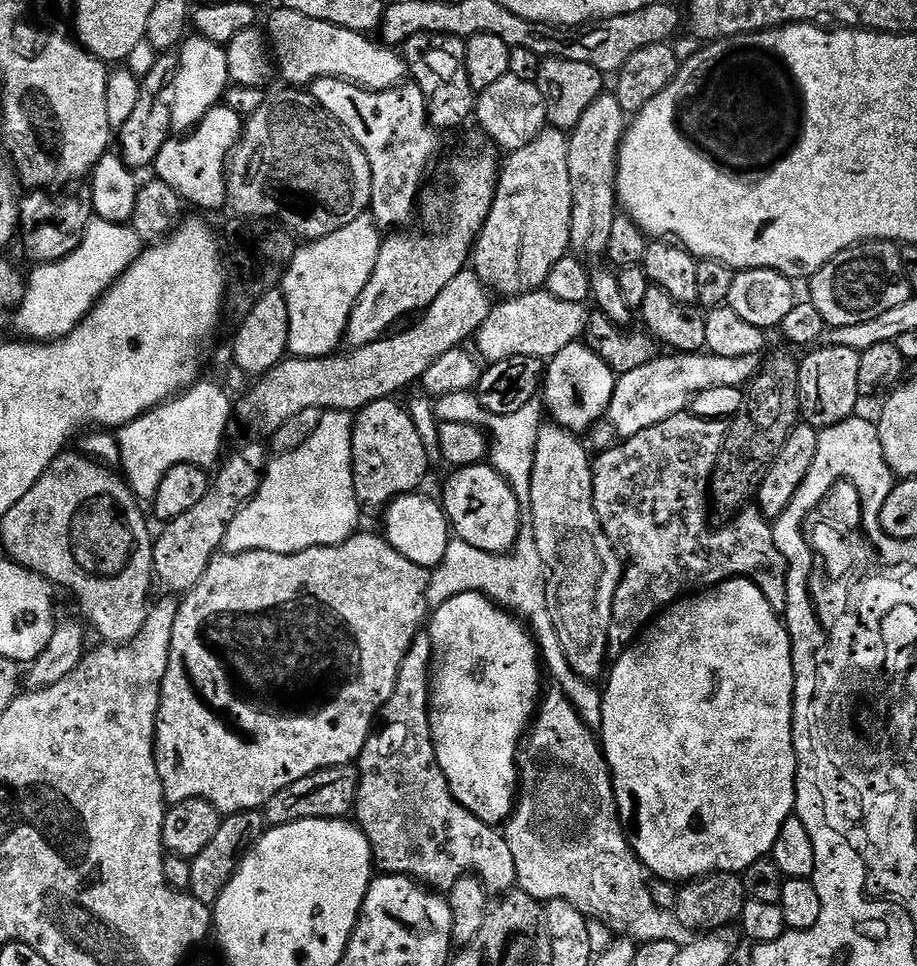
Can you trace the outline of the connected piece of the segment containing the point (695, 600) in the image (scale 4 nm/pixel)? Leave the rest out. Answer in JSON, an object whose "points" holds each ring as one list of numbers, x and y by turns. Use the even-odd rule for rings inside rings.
{"points":[[737,578,734,580,723,580,722,583,716,585,715,588,705,588,695,594,689,594,682,600,669,604,643,632,636,638,636,643,626,651,619,653,615,657,614,663,611,665,610,671,607,673,608,689,603,689,602,695,602,726,598,729,599,739,602,741,604,749,604,758,608,762,608,770,612,774,612,789,616,792,616,811,620,813,620,823,626,829,626,835,632,845,632,851,636,853,636,857,644,865,649,873,652,872,656,876,661,876,664,880,680,880,679,882,687,882,690,880,699,880,702,876,711,876,713,872,735,872,743,874,750,866,754,866,754,862,765,859,769,855,768,852,774,847,772,859,782,870,787,879,794,877,802,877,809,879,814,870,816,863,814,862,814,846,811,845,810,836,806,833,806,828,802,825,800,819,794,814,796,807,796,751,794,750,794,730,792,723,794,722,794,662,792,661,792,647,790,646,790,638,788,637,788,629,781,617,778,615,777,609,770,606,770,602,762,594,762,590,758,590,758,586,753,580]]}

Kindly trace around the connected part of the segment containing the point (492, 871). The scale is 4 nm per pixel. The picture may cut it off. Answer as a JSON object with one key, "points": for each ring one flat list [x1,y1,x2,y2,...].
{"points":[[421,634,410,646,398,670,394,694,380,711,380,715,360,752,358,771,360,785,356,795,354,820,366,834,372,847,372,859,381,873,411,876,432,890,447,890,463,876,476,876,492,894,507,894,517,887,514,854,506,846,503,831,482,822,454,798,438,766,432,741,432,727,428,721,428,693,432,675,432,638]]}

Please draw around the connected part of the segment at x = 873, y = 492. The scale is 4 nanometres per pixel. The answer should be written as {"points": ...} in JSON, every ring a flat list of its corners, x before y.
{"points":[[854,414,849,420,843,420,842,423,820,432,818,454,814,454,814,466,810,466,810,474,806,474,802,486,798,488,798,494,794,494,790,506,776,523,780,528,792,528,792,532,796,532,796,524,804,528,808,512,815,513,827,499,828,493,840,481,851,481,857,488,861,496,863,524,867,528,876,529,876,520,882,514,882,506,890,494,894,477,882,454,882,442,878,438,876,424,863,420,860,414]]}

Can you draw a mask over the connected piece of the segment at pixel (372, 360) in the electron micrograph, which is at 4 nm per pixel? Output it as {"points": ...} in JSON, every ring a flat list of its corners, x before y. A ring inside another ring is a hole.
{"points":[[462,271,443,288,438,298,434,298,432,305,424,309,417,319,421,320,405,332,397,331,383,340,345,351,345,356,285,358,274,370,259,377,253,383,256,385,238,400,239,419,241,416,246,423,257,424,265,434,271,434,301,410,319,408,355,414,370,406,370,402,395,397,400,394,396,392,410,387,415,380,423,381,426,370,430,370,442,354,467,345,467,340,469,343,470,338,475,337,493,307,493,293,477,278,475,271]]}

